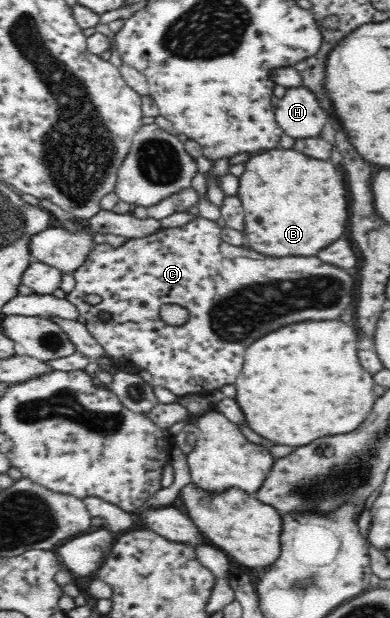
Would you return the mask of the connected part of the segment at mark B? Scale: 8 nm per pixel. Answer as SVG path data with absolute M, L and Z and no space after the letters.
M275 147L250 156L245 162L245 173L239 178L238 196L245 212L245 245L267 257L317 255L333 241L341 239L349 219L349 201L343 173L329 160L313 159L294 148Z

